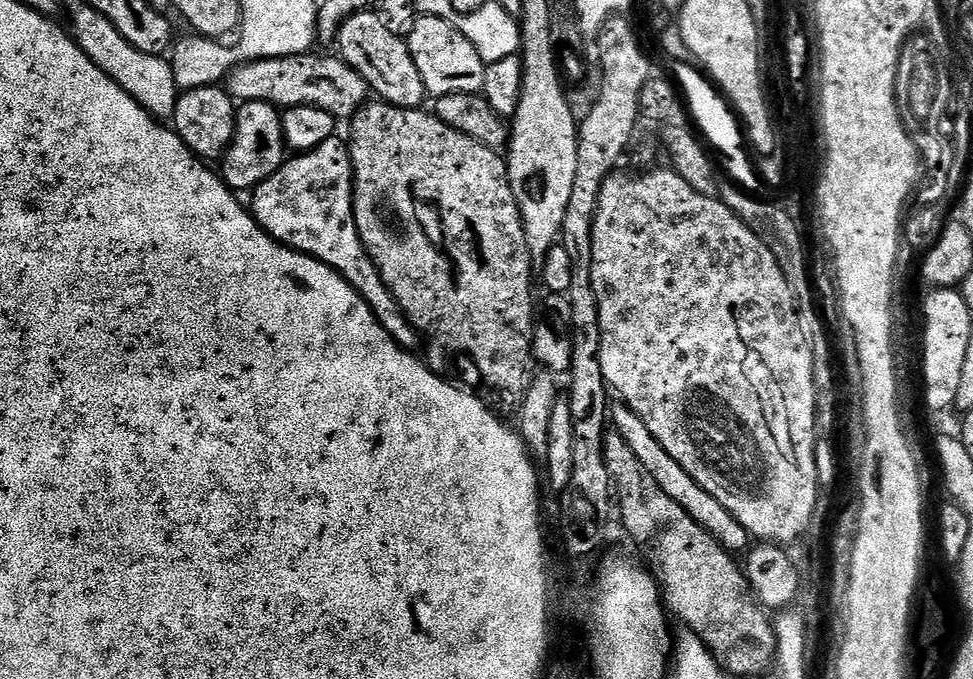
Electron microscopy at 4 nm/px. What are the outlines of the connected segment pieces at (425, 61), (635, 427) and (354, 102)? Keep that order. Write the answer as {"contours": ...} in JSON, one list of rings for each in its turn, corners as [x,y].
{"contours":[[[[417,15],[414,30],[410,30],[406,41],[429,97],[435,98],[459,92],[483,93],[486,65],[482,54],[478,54],[478,50],[474,50],[474,45],[470,43],[468,33],[460,32],[454,26],[450,26],[450,22],[437,16]]],[[[623,402],[613,403],[610,408],[610,424],[626,442],[626,446],[634,450],[638,462],[646,466],[647,472],[654,477],[654,482],[658,482],[662,491],[670,494],[670,498],[674,498],[674,502],[678,502],[678,506],[682,506],[682,510],[686,510],[686,514],[690,514],[690,518],[694,518],[698,526],[706,529],[719,544],[733,554],[740,554],[740,551],[743,553],[749,547],[750,537],[742,522],[738,522],[738,518],[734,518],[730,510],[726,510],[726,506],[722,506],[722,502],[714,498],[714,494],[706,494],[706,490],[702,490],[702,486],[698,486],[698,482],[694,482],[694,478],[690,478],[690,474],[686,474],[686,470],[682,470],[682,466],[678,466],[678,462],[670,458],[670,454],[666,454],[666,450],[662,450],[662,442],[658,442],[658,438],[654,438],[650,430],[646,430],[646,422],[642,422],[642,418],[634,414],[634,410],[630,410]]],[[[339,55],[279,56],[250,60],[238,65],[226,77],[226,91],[233,101],[266,102],[277,108],[314,106],[326,110],[337,121],[344,122],[356,115],[370,100],[370,87],[362,74]]]]}

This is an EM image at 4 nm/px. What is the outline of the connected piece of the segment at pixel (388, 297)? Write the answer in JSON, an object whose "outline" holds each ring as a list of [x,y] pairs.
{"outline":[[[330,137],[322,146],[318,146],[309,152],[302,152],[285,159],[284,165],[270,178],[266,178],[251,193],[252,204],[250,211],[256,218],[256,223],[279,244],[285,244],[287,248],[295,248],[297,252],[305,256],[313,256],[315,260],[321,260],[329,264],[335,272],[355,290],[358,295],[370,306],[370,310],[378,318],[378,322],[398,342],[401,348],[415,349],[418,333],[408,321],[407,316],[396,305],[396,299],[390,294],[390,290],[382,282],[380,271],[372,264],[368,257],[368,251],[358,232],[354,206],[352,205],[352,153],[349,145],[340,141],[341,137]]]}

